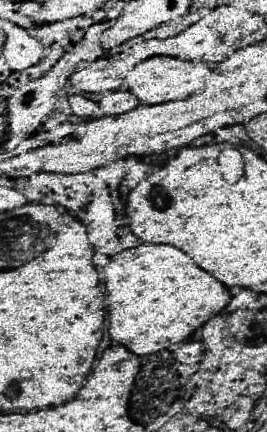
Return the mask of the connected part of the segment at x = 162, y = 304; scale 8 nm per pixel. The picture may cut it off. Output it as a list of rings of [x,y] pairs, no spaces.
[[[139,244],[109,258],[103,270],[107,288],[108,333],[113,342],[129,348],[135,354],[153,354],[161,345],[179,344],[201,324],[217,316],[231,300],[225,286],[209,272],[195,266],[195,262],[181,250],[167,244]]]

